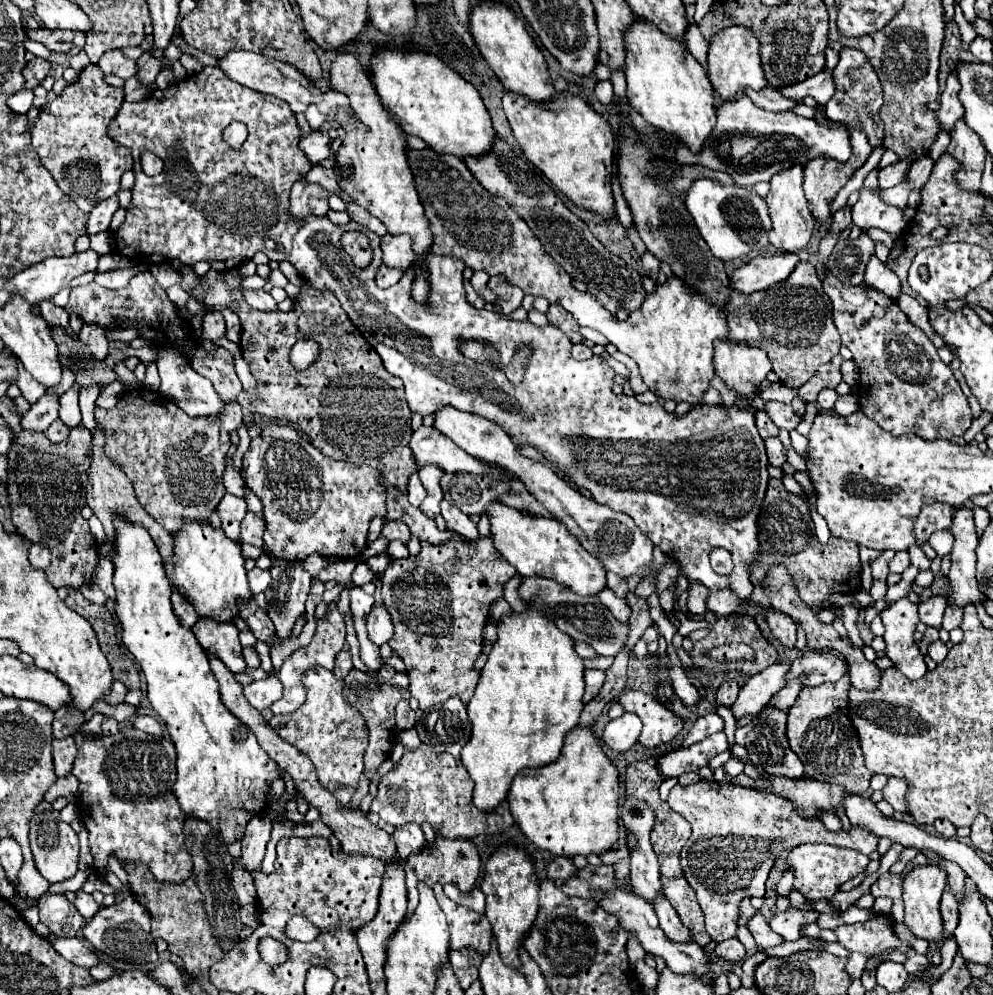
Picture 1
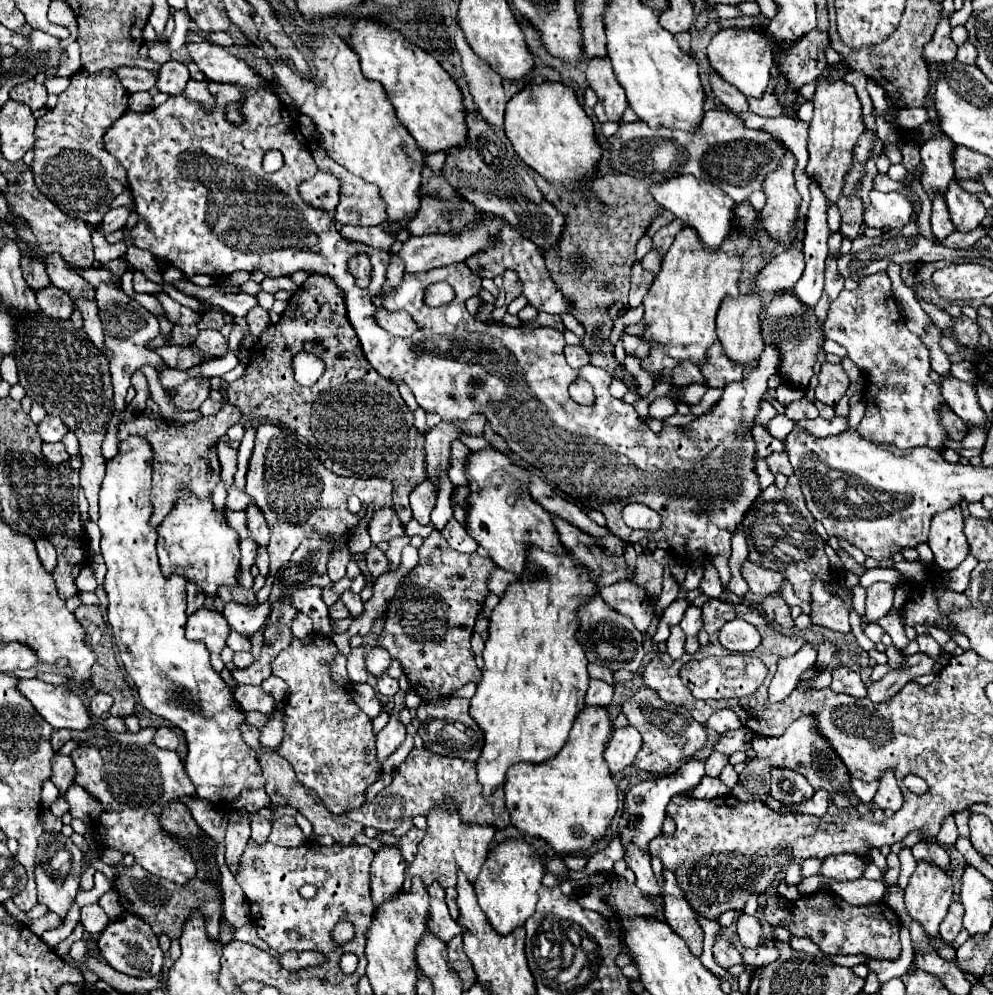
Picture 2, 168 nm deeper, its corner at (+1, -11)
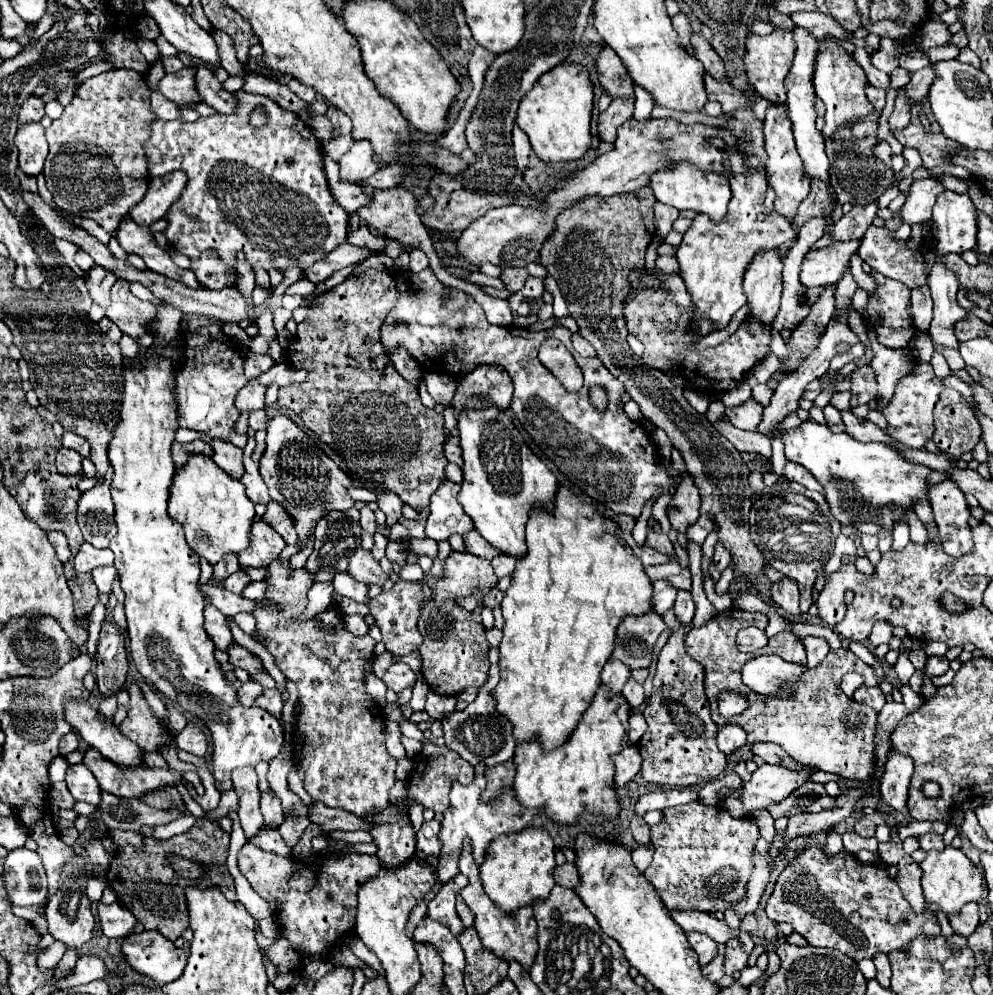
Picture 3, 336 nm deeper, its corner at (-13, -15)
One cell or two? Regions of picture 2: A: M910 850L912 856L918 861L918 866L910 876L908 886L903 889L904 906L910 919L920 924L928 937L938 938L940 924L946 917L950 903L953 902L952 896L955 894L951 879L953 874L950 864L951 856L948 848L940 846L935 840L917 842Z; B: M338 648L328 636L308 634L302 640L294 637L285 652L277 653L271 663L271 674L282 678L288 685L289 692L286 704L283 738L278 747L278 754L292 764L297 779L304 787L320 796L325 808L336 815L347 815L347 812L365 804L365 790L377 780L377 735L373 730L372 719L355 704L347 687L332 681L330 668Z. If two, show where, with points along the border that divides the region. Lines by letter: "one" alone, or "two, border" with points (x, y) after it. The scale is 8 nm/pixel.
A: two, border (918, 861), (926, 860), (942, 868), (950, 877)
B: one

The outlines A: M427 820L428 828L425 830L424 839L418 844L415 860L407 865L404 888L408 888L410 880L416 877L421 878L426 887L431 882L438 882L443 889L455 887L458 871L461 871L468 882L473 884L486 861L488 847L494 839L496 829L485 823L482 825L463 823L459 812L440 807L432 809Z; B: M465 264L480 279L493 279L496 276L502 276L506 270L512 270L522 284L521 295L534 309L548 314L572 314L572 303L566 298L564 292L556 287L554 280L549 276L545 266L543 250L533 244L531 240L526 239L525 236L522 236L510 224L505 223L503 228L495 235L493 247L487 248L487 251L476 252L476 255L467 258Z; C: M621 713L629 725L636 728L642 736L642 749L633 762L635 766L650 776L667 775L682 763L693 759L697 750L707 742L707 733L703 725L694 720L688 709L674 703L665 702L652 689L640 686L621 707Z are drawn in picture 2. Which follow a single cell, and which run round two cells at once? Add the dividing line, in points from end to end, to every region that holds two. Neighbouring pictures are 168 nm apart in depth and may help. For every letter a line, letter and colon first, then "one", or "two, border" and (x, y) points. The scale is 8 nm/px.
A: one
B: one
C: one

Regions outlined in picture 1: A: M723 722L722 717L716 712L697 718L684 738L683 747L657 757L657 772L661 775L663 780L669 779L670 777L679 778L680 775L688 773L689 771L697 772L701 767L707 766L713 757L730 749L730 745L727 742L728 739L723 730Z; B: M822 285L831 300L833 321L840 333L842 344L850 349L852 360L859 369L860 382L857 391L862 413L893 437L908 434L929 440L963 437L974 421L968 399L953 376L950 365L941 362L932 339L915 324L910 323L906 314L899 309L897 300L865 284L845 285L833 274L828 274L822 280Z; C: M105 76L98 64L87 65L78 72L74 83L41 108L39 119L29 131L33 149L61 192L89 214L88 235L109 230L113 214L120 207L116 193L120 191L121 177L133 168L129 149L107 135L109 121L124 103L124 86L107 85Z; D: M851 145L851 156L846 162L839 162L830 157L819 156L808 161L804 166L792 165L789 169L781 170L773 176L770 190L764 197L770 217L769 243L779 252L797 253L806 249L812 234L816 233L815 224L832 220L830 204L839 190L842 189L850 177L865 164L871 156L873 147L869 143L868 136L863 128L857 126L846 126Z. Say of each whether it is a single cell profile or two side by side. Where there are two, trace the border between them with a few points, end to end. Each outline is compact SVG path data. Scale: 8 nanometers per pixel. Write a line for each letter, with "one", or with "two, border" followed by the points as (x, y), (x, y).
A: two, border (723, 731), (714, 732), (702, 740), (698, 740), (688, 746), (683, 746)
B: one
C: two, border (115, 195), (104, 198), (87, 213)
D: two, border (804, 166), (802, 188), (807, 199), (808, 209), (818, 221)

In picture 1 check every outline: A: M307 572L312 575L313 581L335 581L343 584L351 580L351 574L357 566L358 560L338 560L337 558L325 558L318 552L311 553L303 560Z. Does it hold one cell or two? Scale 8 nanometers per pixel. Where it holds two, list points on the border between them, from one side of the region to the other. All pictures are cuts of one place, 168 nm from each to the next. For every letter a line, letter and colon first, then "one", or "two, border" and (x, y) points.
A: two, border (337, 560), (321, 568), (312, 576)

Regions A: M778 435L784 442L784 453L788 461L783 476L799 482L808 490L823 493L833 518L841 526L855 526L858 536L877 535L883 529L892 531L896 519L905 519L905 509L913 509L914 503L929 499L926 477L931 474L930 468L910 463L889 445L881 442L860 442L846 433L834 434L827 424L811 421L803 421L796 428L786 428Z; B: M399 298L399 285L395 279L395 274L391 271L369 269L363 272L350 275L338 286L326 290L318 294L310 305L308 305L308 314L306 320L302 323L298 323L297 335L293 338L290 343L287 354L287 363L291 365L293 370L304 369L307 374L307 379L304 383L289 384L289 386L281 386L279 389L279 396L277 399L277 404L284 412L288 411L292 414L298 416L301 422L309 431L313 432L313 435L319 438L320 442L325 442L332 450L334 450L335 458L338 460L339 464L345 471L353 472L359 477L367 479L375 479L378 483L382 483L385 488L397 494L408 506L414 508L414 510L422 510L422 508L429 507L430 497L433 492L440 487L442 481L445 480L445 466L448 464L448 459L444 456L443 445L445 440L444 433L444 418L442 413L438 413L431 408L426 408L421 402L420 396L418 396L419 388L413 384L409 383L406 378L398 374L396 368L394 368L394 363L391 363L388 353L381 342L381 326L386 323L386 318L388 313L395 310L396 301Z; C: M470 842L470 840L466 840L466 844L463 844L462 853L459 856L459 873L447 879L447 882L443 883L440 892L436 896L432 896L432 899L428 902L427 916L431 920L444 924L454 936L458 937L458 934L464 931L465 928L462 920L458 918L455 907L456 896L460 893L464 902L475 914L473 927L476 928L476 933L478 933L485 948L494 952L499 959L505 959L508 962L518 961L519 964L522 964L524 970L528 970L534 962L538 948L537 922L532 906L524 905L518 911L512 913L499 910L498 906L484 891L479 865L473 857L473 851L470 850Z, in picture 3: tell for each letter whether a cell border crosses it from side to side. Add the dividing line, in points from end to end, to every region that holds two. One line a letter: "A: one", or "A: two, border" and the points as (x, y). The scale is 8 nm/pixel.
A: two, border (788, 461), (799, 463), (805, 467), (822, 486), (823, 492)
B: one
C: two, border (459, 873), (462, 873), (467, 879), (467, 883), (459, 892)

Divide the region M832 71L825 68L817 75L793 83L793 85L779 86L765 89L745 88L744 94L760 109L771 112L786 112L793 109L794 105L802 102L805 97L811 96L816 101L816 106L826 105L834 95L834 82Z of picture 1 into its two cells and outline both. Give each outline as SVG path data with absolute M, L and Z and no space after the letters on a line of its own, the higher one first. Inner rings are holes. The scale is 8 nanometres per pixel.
M825 68L817 75L805 79L805 81L793 83L793 85L779 86L776 90L781 93L782 97L787 97L790 100L802 102L805 97L811 96L816 101L816 106L826 105L826 102L831 100L834 95L832 77L832 71Z
M771 86L765 87L765 89L752 89L745 88L745 96L749 97L753 101L754 105L760 107L760 109L766 109L771 112L786 112L793 109L794 105L798 102L782 97L781 93L778 93L776 88Z

